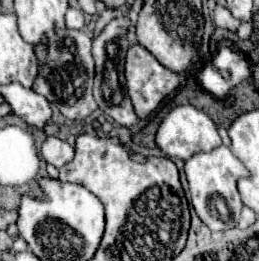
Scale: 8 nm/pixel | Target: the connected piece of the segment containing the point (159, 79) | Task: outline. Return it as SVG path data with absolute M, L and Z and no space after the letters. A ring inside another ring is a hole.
M140 43L128 47L126 53L126 87L140 119L146 119L160 101L176 91L180 79L174 71L162 67L156 57Z

